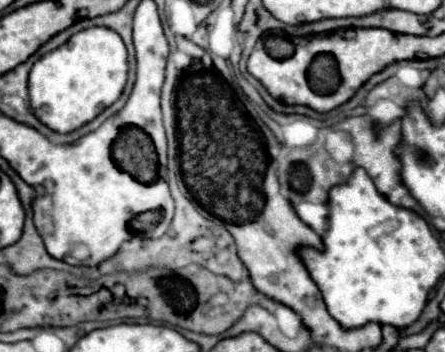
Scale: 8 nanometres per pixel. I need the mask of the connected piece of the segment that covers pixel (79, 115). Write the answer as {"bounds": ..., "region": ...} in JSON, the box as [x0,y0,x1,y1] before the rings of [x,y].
{"bounds":[30,27,128,133],"region":[[[108,27],[74,33],[58,49],[42,55],[30,71],[30,107],[34,115],[58,133],[70,133],[110,107],[122,93],[128,75],[128,53],[122,37]]]}

